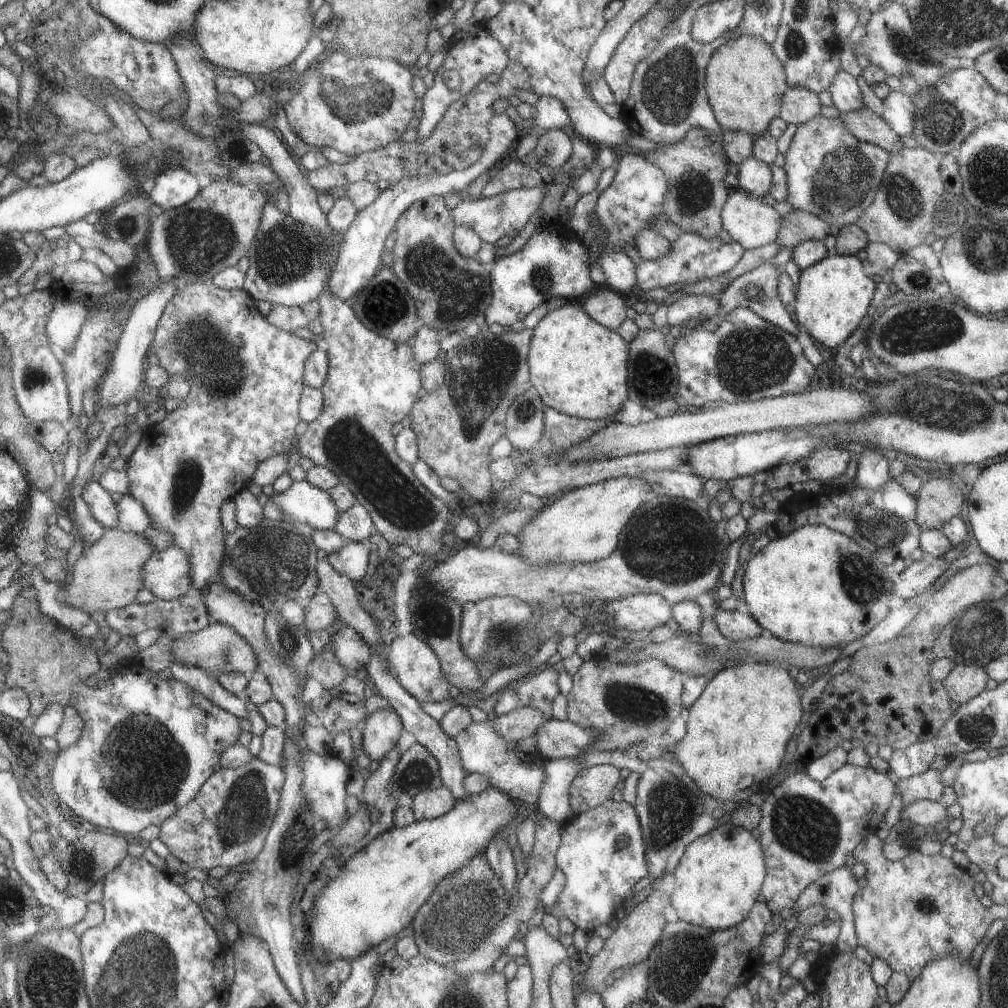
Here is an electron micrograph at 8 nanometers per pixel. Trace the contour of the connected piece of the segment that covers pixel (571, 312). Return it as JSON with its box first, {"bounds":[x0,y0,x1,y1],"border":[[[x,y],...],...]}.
{"bounds":[529,300,629,420],"border":[[[574,300],[568,301],[564,306],[548,311],[533,328],[529,352],[532,388],[539,394],[544,406],[562,414],[581,419],[612,420],[629,399],[628,357],[629,343],[618,332],[592,320],[582,307],[574,304]]]}

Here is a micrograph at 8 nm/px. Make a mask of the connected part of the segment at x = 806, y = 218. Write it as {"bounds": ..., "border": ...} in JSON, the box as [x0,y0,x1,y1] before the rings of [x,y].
{"bounds":[775,209,830,249],"border":[[[793,209],[782,220],[775,240],[781,249],[796,247],[801,242],[812,239],[824,241],[830,234],[830,225],[827,222],[802,209]]]}

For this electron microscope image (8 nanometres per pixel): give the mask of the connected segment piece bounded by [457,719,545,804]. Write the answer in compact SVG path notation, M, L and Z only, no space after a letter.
M473 721L457 736L457 741L467 774L483 774L489 778L492 787L508 793L510 797L528 804L537 802L545 779L544 769L536 763L533 754L521 753L516 750L516 744L504 739L492 721Z

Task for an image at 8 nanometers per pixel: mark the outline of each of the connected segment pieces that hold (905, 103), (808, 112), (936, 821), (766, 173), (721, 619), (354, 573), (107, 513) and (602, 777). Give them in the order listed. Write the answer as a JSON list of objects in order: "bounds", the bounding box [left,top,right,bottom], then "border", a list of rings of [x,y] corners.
[{"bounds":[881,91,915,137],"border":[[[890,91],[883,99],[884,112],[881,116],[885,123],[901,137],[912,135],[915,125],[915,102],[900,91]]]},{"bounds":[779,87,822,125],"border":[[[788,87],[781,100],[779,116],[794,125],[802,124],[816,116],[822,110],[818,94],[802,87]]]},{"bounds":[901,799,949,827],"border":[[[941,799],[938,801],[919,800],[901,810],[901,816],[920,826],[943,827],[949,820],[948,806]]]},{"bounds":[738,155,772,198],"border":[[[754,155],[739,165],[738,188],[760,198],[769,192],[772,186],[771,165],[762,162]]]},{"bounds":[712,605,762,642],"border":[[[718,605],[718,608],[712,611],[712,618],[718,630],[736,642],[753,639],[762,632],[762,627],[748,613],[725,610]]]},{"bounds":[329,541,372,582],"border":[[[349,541],[342,550],[329,555],[329,559],[339,573],[360,582],[370,572],[370,556],[372,546],[368,541]]]},{"bounds":[84,480,119,529],"border":[[[92,480],[85,486],[84,498],[90,505],[94,516],[109,529],[119,528],[119,504],[114,502],[112,493],[106,490],[98,480]]]},{"bounds":[570,765,620,816],"border":[[[596,765],[582,769],[571,782],[570,804],[574,816],[612,799],[620,780],[620,769],[612,765]]]}]

